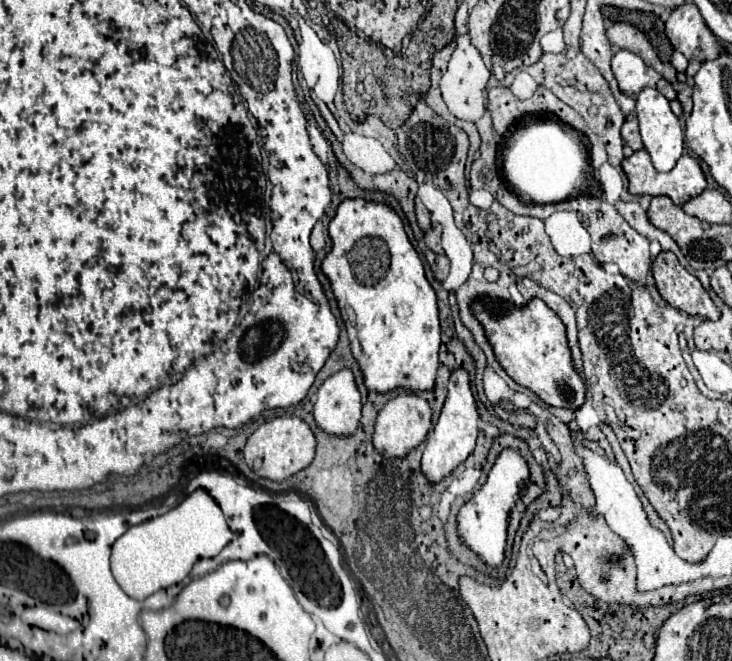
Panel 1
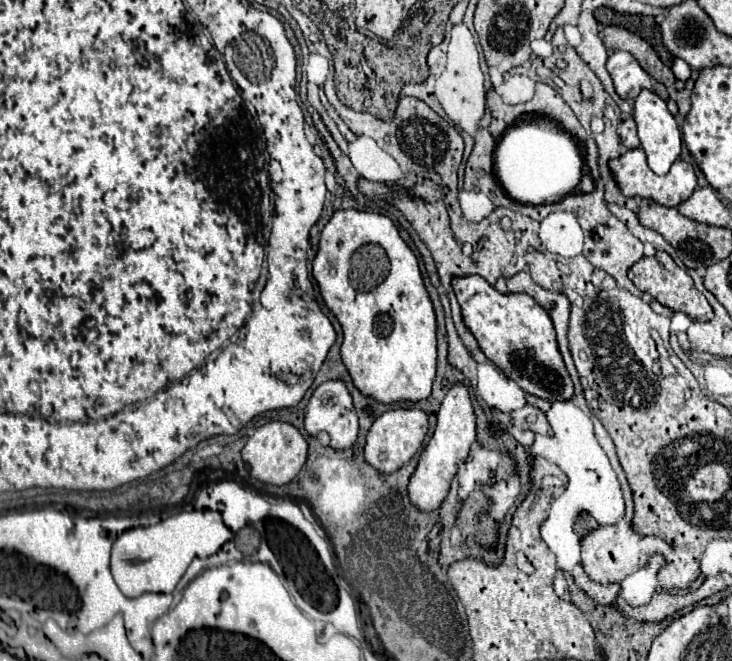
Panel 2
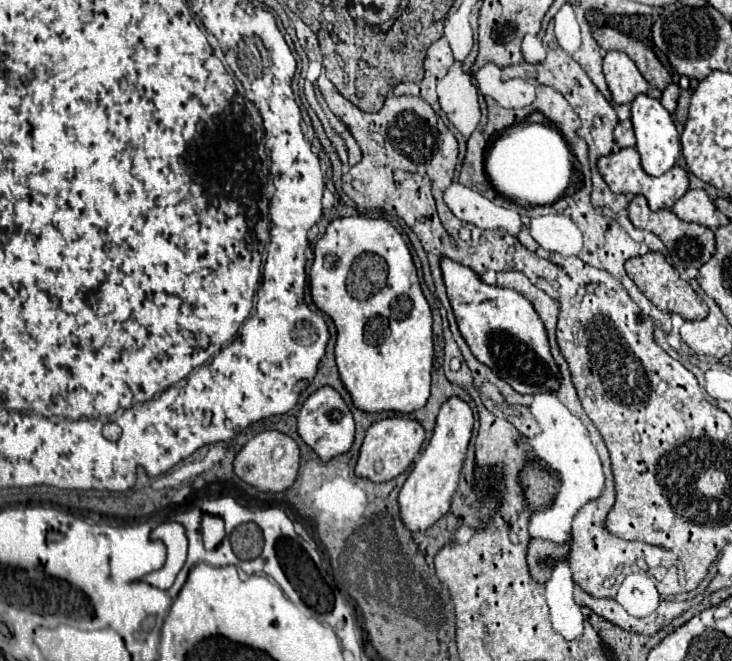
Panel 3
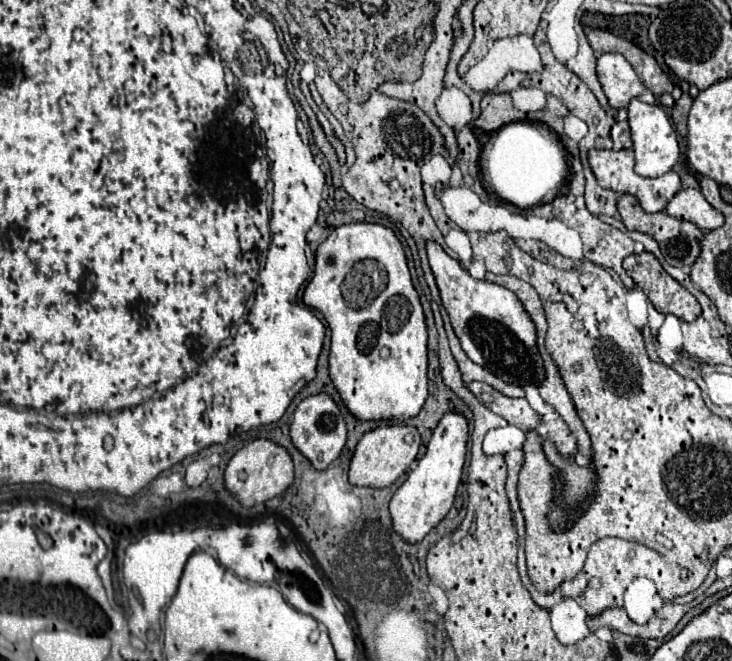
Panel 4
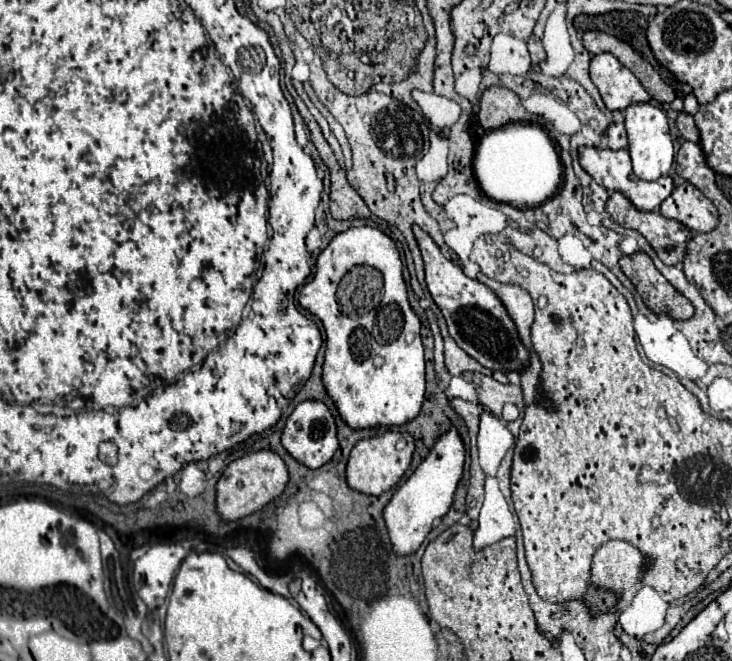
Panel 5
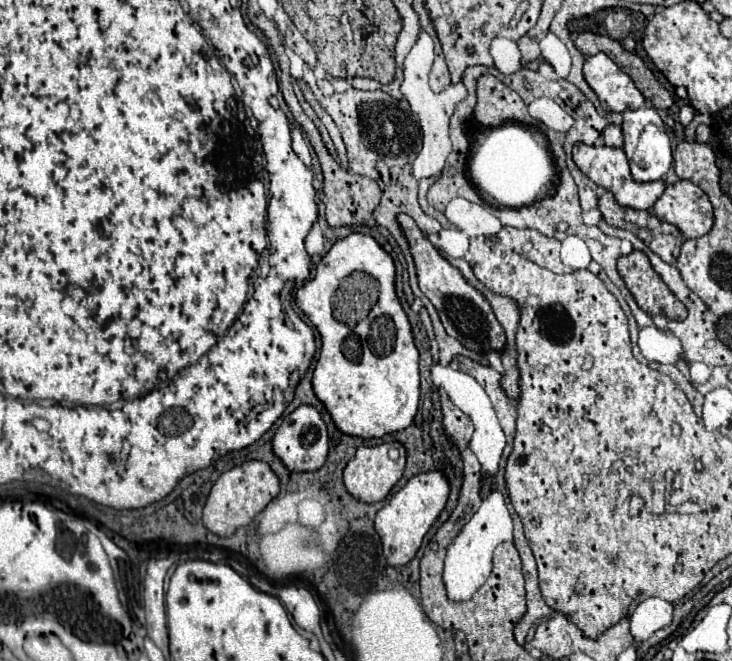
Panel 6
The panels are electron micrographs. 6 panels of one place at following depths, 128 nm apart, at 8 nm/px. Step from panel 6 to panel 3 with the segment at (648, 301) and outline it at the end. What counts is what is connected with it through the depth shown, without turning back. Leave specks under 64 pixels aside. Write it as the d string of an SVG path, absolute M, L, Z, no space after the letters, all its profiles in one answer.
M648 252L646 256L636 256L628 260L626 274L642 290L642 294L662 312L680 314L686 320L704 320L704 316L708 316L708 306L704 304L704 300L692 290L692 286L686 280L682 280L678 270L666 262L662 252Z

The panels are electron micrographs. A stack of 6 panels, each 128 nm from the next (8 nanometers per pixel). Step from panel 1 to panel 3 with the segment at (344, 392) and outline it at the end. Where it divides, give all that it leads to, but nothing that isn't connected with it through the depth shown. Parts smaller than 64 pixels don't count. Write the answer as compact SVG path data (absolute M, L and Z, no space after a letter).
M322 386L302 404L298 414L298 434L322 460L330 460L350 450L354 442L354 418L344 398L332 386Z

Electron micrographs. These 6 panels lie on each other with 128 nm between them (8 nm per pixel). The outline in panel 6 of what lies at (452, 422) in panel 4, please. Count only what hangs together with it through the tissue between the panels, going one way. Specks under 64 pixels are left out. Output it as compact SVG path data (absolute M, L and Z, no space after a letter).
M434 468L434 470L428 470L426 474L412 476L406 482L406 486L400 488L382 510L378 510L374 526L382 538L382 550L390 566L404 566L416 556L422 544L422 538L426 536L434 520L440 516L440 512L444 510L448 502L448 494L450 494L450 484L446 474Z

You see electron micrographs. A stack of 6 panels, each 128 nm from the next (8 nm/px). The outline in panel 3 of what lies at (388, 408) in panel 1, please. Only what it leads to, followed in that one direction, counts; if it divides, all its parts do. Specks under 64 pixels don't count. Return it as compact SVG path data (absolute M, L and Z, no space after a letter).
M404 416L378 420L366 430L366 438L362 442L360 458L356 464L356 474L372 482L388 482L398 474L402 474L412 464L412 460L420 452L422 442L424 442L424 428L418 420L410 420Z

